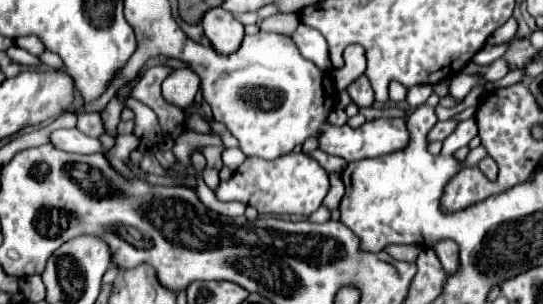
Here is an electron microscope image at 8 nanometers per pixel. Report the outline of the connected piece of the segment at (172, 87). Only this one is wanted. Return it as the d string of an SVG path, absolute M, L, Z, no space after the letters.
M179 68L167 74L163 80L163 98L179 108L187 108L199 92L199 76L189 68Z

